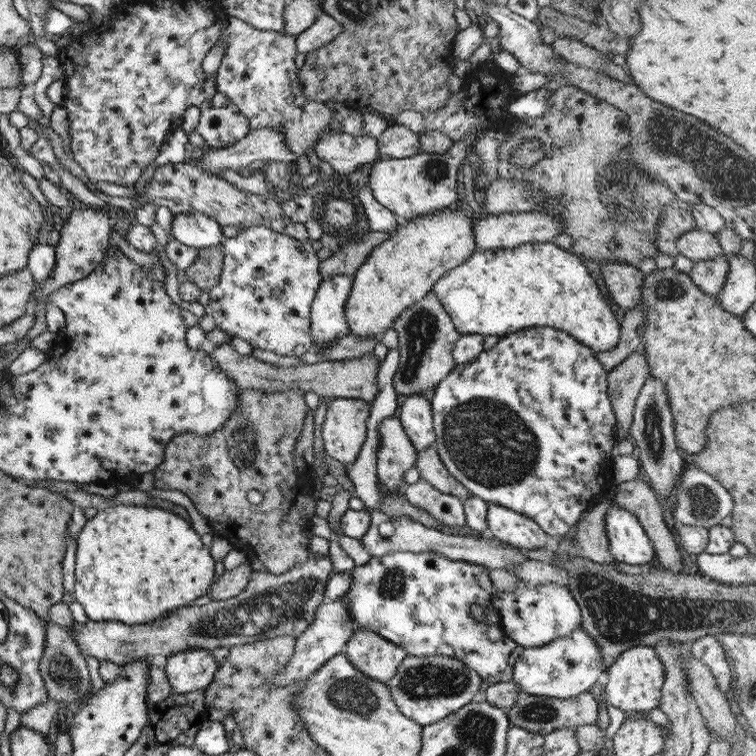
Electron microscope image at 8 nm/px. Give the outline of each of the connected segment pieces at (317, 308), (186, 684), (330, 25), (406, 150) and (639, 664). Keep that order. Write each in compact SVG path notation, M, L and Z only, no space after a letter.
M338 274L321 280L310 305L309 334L312 344L327 346L349 333L344 307L352 277Z
M189 648L170 654L160 664L170 692L177 695L196 691L204 693L218 668L211 651L201 648Z
M321 12L307 30L295 36L296 51L306 55L333 40L337 34L341 34L341 23L327 13Z
M390 124L377 138L379 159L398 159L413 156L419 153L418 133L411 132L406 126Z
M635 646L621 652L606 670L607 684L604 699L615 708L625 712L647 712L658 708L661 686L665 679L664 668L652 647Z

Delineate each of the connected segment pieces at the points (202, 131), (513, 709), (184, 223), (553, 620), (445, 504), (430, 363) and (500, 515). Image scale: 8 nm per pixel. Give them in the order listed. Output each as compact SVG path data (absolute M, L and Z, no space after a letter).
M215 91L209 100L196 108L199 113L195 132L200 134L207 147L222 149L245 138L247 119L224 94Z
M589 691L581 692L578 696L565 700L522 694L515 704L507 709L507 718L510 725L545 736L564 727L575 728L582 725L593 725L598 718L598 712L597 702Z
M201 212L178 213L171 221L171 235L180 244L199 250L222 243L221 227Z
M551 581L534 586L517 583L509 590L496 591L489 600L493 606L490 614L497 616L499 630L521 649L539 648L557 637L571 634L573 627L581 624L580 610L567 587Z
M419 479L413 484L403 484L403 497L409 504L433 515L433 519L447 527L463 527L464 510L459 497L439 492L428 482Z
M432 290L401 312L391 323L391 329L397 332L399 348L399 364L392 378L395 392L403 396L413 393L428 395L455 367L451 349L461 334L455 330Z
M488 504L487 533L519 550L551 545L547 534L530 518L498 504Z

